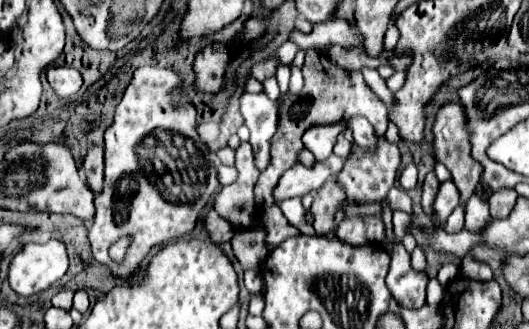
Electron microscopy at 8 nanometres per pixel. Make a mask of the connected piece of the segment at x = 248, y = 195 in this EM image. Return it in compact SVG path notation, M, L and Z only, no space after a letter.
M240 143L236 149L236 163L234 163L238 177L228 187L222 187L214 197L214 209L222 219L226 219L234 229L248 229L254 227L256 209L254 201L254 185L258 181L258 169L252 165L252 149L248 143Z

